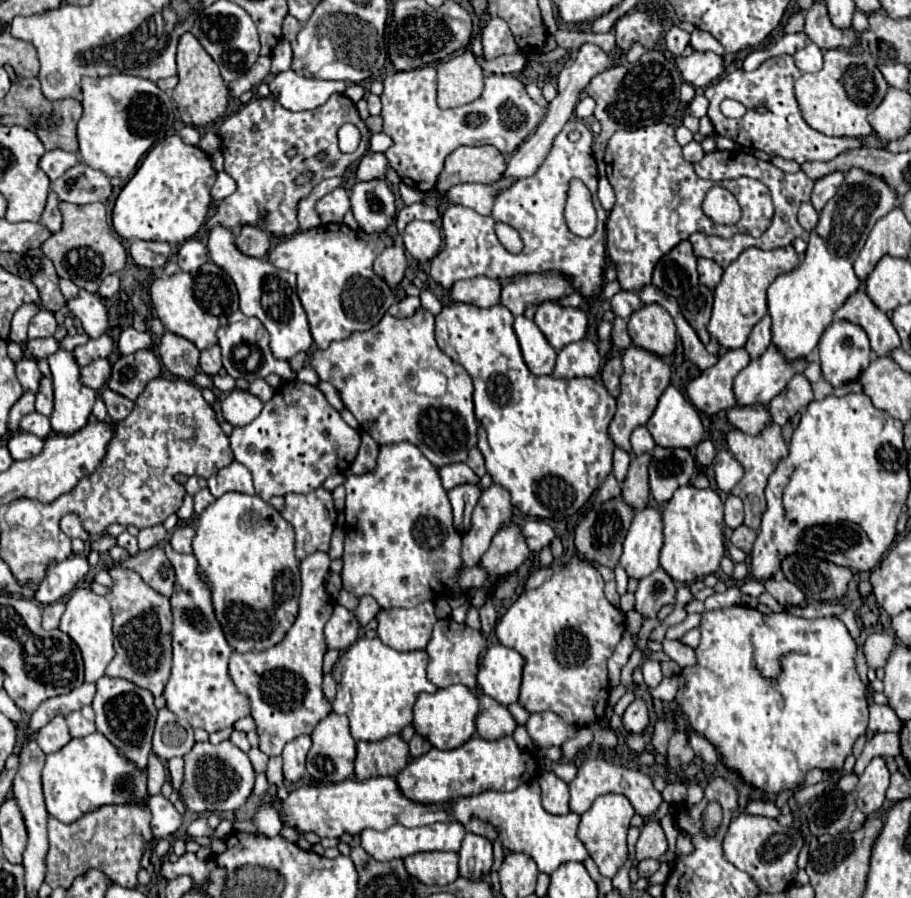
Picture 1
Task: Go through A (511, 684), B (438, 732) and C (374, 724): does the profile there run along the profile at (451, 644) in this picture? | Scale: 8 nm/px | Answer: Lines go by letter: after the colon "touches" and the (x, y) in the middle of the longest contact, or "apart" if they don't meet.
A: touches (478, 669)
B: touches (463, 685)
C: touches (426, 671)

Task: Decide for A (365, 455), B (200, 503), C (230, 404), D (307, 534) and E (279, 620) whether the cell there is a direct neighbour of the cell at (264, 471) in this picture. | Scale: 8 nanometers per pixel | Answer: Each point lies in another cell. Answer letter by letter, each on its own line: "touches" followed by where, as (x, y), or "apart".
A: touches (358, 448)
B: apart
C: touches (252, 419)
D: touches (301, 492)
E: touches (260, 497)

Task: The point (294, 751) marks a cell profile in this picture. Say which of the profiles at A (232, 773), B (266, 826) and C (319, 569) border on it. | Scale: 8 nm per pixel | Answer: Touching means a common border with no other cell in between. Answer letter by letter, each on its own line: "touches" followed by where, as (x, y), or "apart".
A: apart
B: apart
C: touches (291, 740)

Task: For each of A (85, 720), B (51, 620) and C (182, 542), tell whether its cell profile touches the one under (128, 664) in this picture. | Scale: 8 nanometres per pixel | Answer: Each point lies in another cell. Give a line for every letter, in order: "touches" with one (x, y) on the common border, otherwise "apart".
A: apart
B: apart
C: apart

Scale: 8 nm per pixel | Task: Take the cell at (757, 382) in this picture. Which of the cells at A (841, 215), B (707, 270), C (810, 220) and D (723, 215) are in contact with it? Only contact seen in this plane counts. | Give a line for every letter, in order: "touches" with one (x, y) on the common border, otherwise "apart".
A: touches (784, 357)
B: apart
C: apart
D: apart

